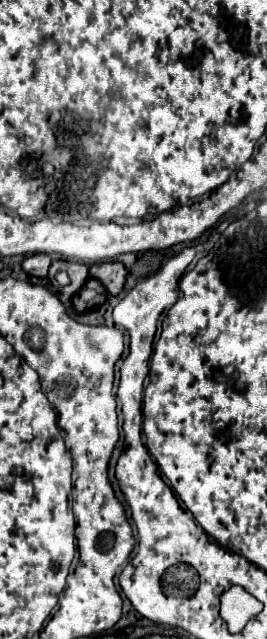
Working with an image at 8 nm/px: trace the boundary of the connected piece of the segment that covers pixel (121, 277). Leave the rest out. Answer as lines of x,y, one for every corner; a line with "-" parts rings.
98,262
90,266
90,276
100,280
112,296
118,296
124,290
126,274
128,270
122,262

